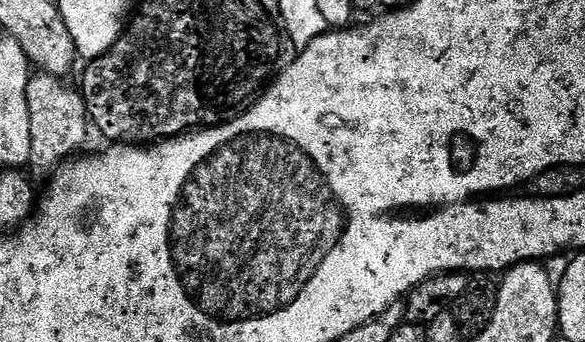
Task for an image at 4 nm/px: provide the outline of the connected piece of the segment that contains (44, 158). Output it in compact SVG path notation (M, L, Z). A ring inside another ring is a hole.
M37 72L30 78L30 85L26 88L26 98L29 105L29 130L32 134L32 151L28 165L31 176L51 176L60 165L74 153L88 139L90 121L87 117L87 105L81 92L66 85L66 81L51 73Z

